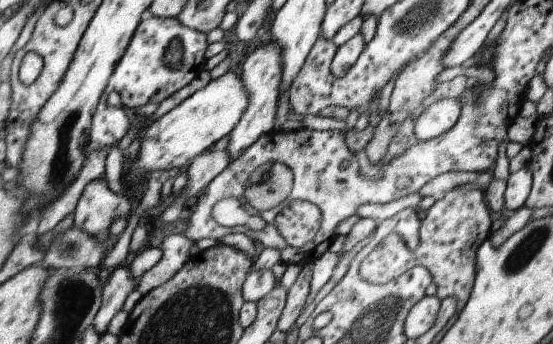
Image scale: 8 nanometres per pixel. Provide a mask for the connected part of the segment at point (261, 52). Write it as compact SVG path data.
M272 42L255 48L250 53L242 66L240 66L240 80L244 84L244 90L248 92L248 104L246 110L242 112L240 120L236 122L234 128L228 132L228 145L226 146L226 154L230 161L236 160L242 152L248 150L260 138L260 136L274 131L273 118L276 110L276 102L280 95L280 76L282 76L282 68L280 68L280 48L274 46Z

